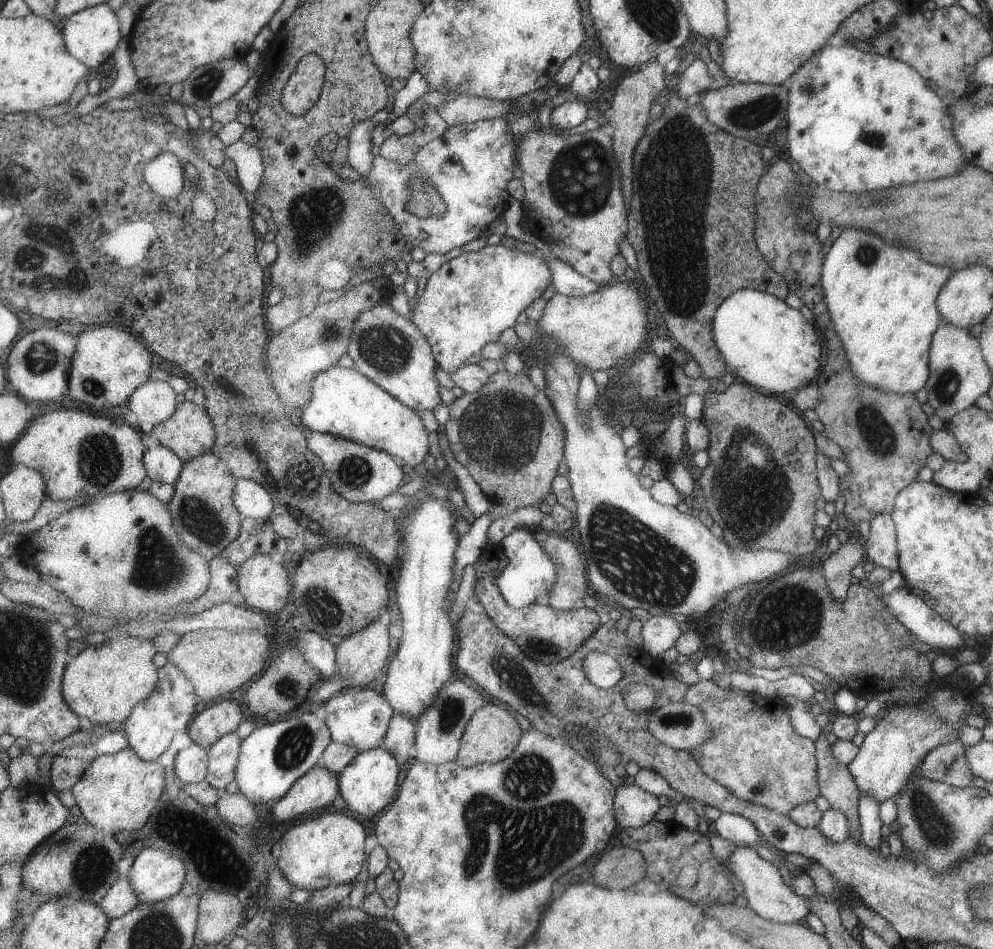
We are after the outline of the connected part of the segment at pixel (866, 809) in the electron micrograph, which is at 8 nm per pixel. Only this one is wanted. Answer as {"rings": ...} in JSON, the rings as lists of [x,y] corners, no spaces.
{"rings":[[[860,792],[857,805],[861,845],[865,846],[867,850],[873,849],[879,851],[882,823],[878,818],[878,804],[873,798],[869,798],[869,796],[865,796],[863,792]]]}

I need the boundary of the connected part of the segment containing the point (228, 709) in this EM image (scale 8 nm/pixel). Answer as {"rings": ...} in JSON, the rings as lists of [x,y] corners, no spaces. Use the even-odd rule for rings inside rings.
{"rings":[[[222,700],[199,711],[189,727],[190,738],[210,750],[217,740],[236,732],[245,721],[241,707],[245,709],[235,700]]]}

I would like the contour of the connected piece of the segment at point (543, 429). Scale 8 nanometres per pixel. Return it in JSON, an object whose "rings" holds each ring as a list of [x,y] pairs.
{"rings":[[[506,370],[492,374],[484,388],[475,393],[465,393],[452,403],[449,407],[451,420],[443,427],[456,461],[474,477],[490,501],[501,503],[511,510],[544,504],[545,496],[553,494],[553,482],[557,478],[561,460],[566,458],[567,428],[549,394],[537,388],[528,375],[523,372],[513,375]]]}

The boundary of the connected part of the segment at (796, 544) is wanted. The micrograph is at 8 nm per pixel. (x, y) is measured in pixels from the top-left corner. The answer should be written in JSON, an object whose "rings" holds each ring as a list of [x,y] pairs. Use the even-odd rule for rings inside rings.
{"rings":[[[733,381],[724,392],[707,392],[702,397],[700,421],[709,437],[706,449],[709,463],[695,479],[703,490],[709,516],[723,531],[722,540],[733,550],[767,549],[791,556],[817,552],[817,536],[813,536],[813,528],[817,528],[815,512],[817,504],[821,504],[820,481],[816,476],[817,433],[805,416],[783,403],[780,396],[765,396],[765,392],[757,392],[741,382]]]}

